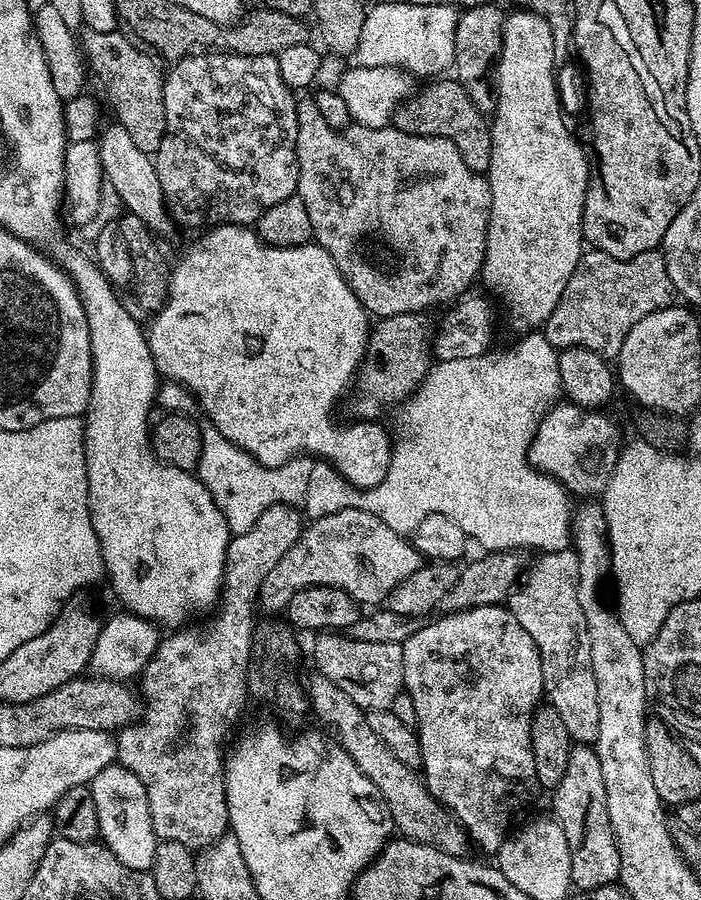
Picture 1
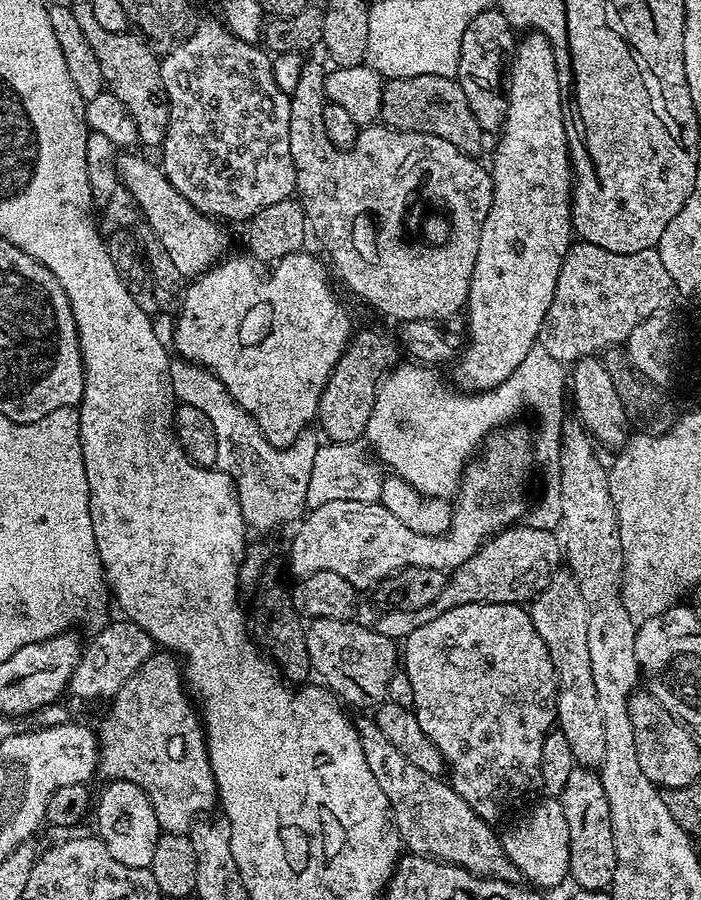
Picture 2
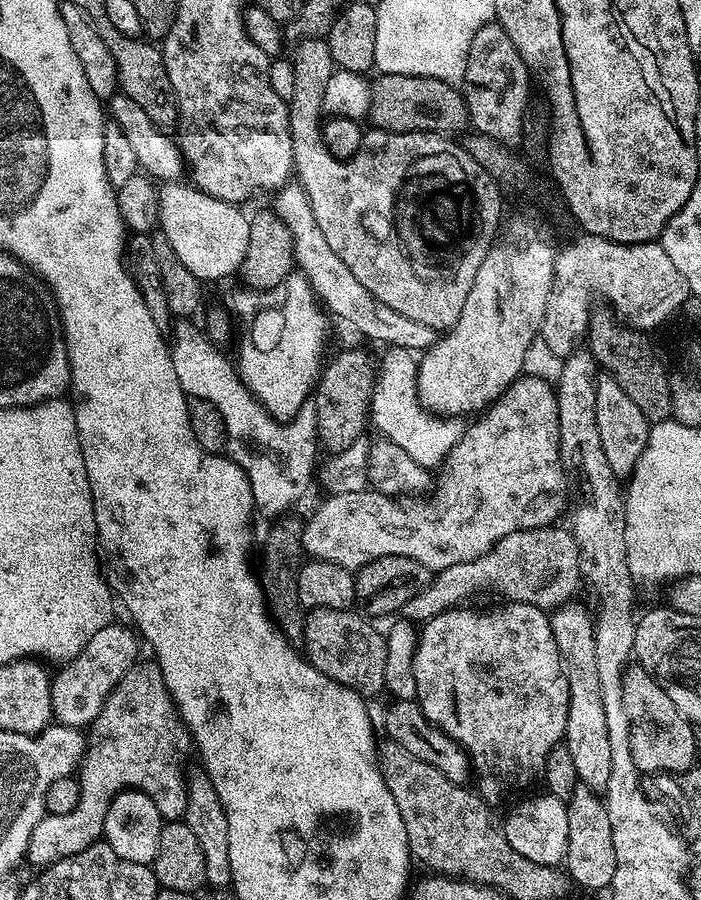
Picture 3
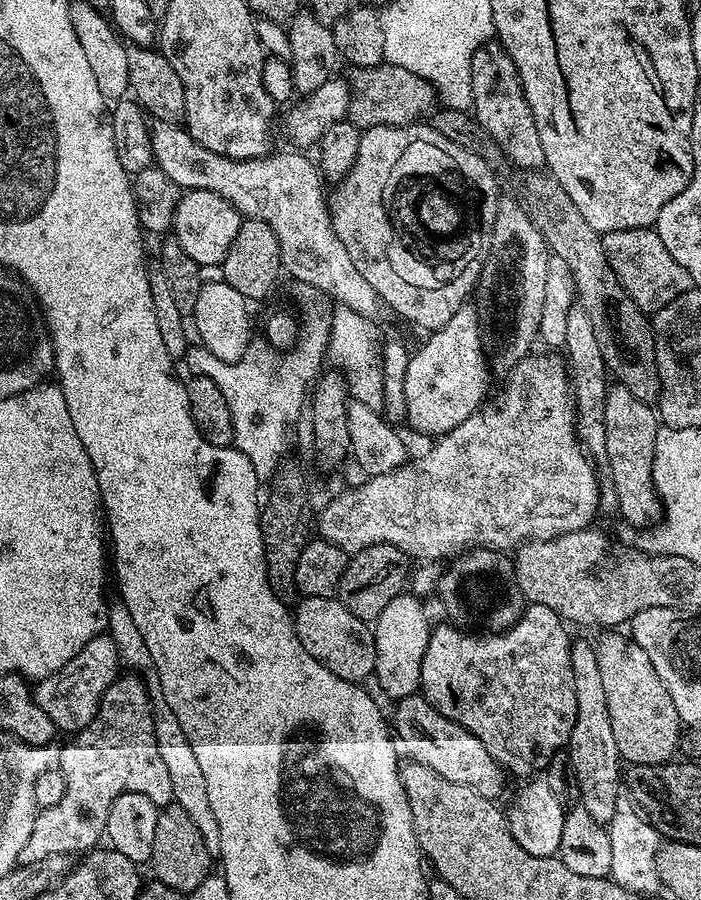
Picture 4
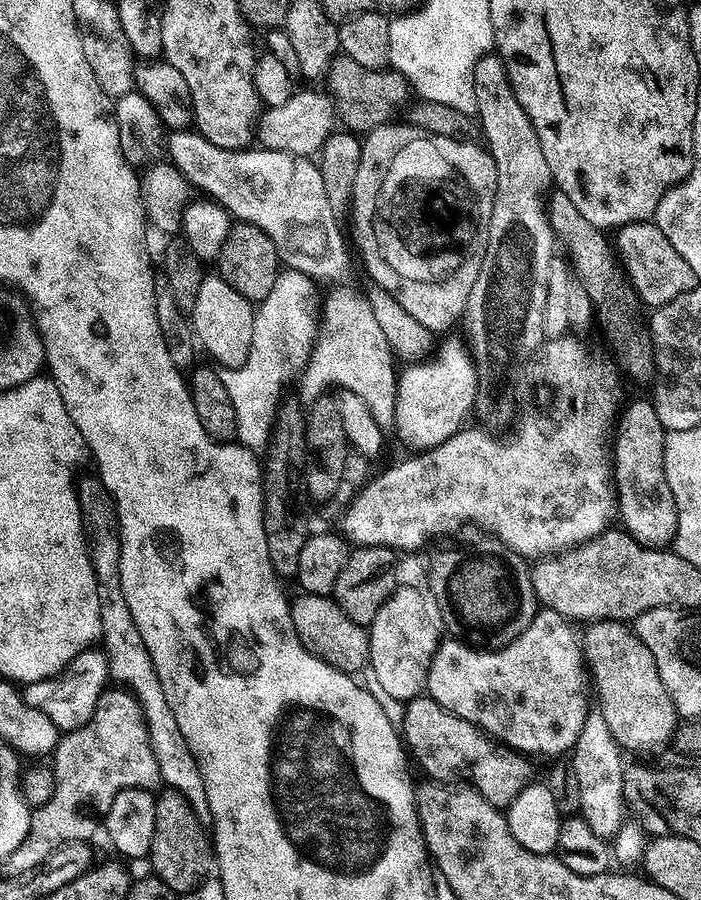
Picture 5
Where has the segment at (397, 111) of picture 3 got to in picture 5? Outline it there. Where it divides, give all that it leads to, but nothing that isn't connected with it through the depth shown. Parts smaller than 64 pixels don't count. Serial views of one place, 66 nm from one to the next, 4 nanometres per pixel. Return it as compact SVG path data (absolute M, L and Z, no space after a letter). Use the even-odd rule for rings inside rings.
M345 54L335 57L330 76L333 76L333 80L329 82L328 88L326 87L326 92L332 97L339 123L356 134L367 134L374 128L383 128L393 119L392 111L396 104L404 99L407 101L410 96L410 85L400 72L366 69Z

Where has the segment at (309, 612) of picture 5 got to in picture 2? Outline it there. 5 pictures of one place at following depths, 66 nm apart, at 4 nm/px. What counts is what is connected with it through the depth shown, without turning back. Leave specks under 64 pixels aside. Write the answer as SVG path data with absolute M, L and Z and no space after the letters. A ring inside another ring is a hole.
M309 619L305 627L306 650L309 651L309 662L315 675L320 675L319 679L341 701L371 709L388 700L387 687L398 671L398 644L378 634L375 627L368 625L367 628L364 624L356 623L355 619Z

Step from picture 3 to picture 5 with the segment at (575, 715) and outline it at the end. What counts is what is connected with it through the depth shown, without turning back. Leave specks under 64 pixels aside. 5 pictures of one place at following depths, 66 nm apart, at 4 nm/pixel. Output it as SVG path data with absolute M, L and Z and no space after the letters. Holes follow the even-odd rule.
M599 714L589 715L588 721L582 726L582 734L578 734L576 747L571 749L570 763L578 780L581 804L579 815L594 830L594 834L605 838L619 837L620 827L626 817L624 803L624 770L625 761L620 761L622 749L610 734L610 726L606 726Z

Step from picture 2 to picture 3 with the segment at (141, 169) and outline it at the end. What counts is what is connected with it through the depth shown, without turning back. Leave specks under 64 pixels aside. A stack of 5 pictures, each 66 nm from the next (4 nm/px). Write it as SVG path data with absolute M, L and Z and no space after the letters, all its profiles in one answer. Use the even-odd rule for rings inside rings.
M180 180L165 181L157 195L159 231L170 242L182 266L201 280L218 280L239 271L250 238L250 218L239 205L222 202Z

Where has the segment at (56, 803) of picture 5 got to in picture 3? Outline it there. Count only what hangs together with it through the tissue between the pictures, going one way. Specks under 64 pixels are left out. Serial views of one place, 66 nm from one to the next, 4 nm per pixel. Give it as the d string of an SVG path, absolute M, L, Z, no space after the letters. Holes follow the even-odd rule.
M137 659L128 669L126 674L114 686L114 690L106 698L104 705L100 707L98 718L94 718L87 729L87 751L78 767L78 779L80 782L80 797L78 806L70 810L70 814L58 814L49 816L45 814L30 834L27 863L47 866L66 858L70 854L76 854L89 848L91 844L101 839L104 830L104 819L110 802L118 793L125 790L145 792L158 806L161 817L165 821L179 820L183 817L188 801L188 781L186 772L180 769L180 752L176 749L176 739L182 736L182 721L176 704L168 692L164 681L164 675L155 659Z

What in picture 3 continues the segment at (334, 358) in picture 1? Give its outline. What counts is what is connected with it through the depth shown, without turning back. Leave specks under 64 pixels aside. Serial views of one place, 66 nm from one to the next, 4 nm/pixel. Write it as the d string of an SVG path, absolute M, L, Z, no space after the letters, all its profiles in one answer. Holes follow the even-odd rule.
M289 274L273 288L257 290L251 286L243 287L233 294L230 305L231 315L237 321L240 319L240 357L235 357L234 363L241 382L264 405L264 409L275 420L287 422L299 413L296 411L303 406L304 399L313 395L325 359L324 339L328 336L330 316L322 307L307 275Z

